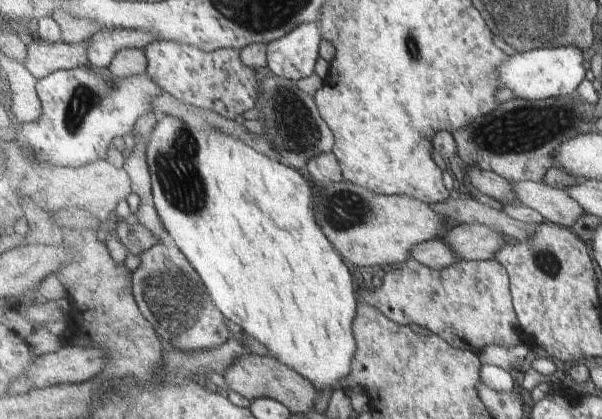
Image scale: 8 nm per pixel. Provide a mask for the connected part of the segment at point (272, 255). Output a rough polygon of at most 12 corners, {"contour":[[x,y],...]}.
{"contour":[[158,118],[152,203],[234,327],[320,392],[355,284],[306,171]]}

